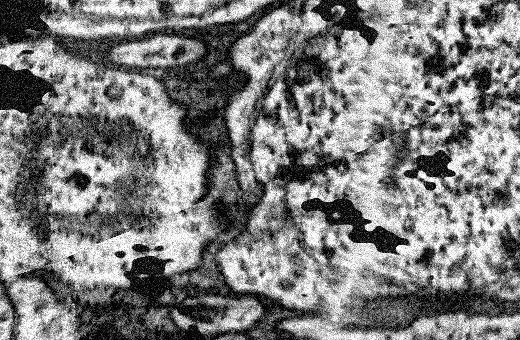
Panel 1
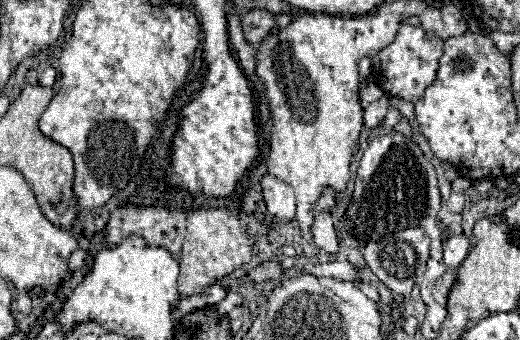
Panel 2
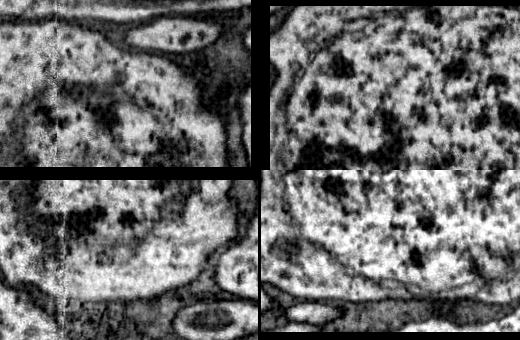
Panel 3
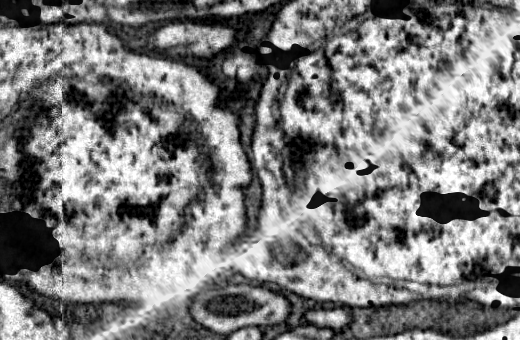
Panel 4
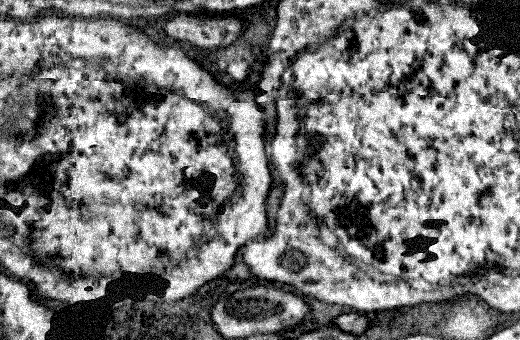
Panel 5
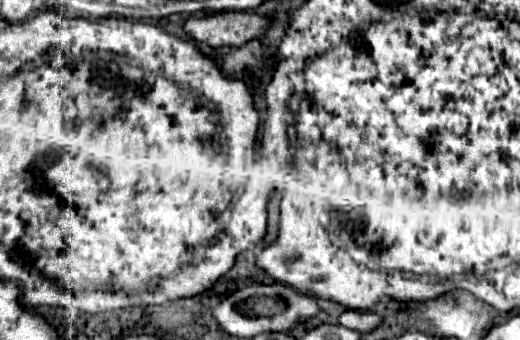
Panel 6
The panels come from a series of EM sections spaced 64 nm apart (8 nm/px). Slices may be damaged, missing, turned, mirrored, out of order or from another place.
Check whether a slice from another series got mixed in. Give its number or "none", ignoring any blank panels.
2

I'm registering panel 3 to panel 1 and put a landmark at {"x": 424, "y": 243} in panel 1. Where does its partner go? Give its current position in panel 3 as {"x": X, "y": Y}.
{"x": 412, "y": 246}

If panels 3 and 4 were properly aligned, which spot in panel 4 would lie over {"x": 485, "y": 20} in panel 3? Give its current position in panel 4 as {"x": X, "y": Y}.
{"x": 472, "y": 18}

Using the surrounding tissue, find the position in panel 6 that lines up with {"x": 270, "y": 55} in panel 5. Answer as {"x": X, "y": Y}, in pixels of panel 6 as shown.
{"x": 275, "y": 55}

